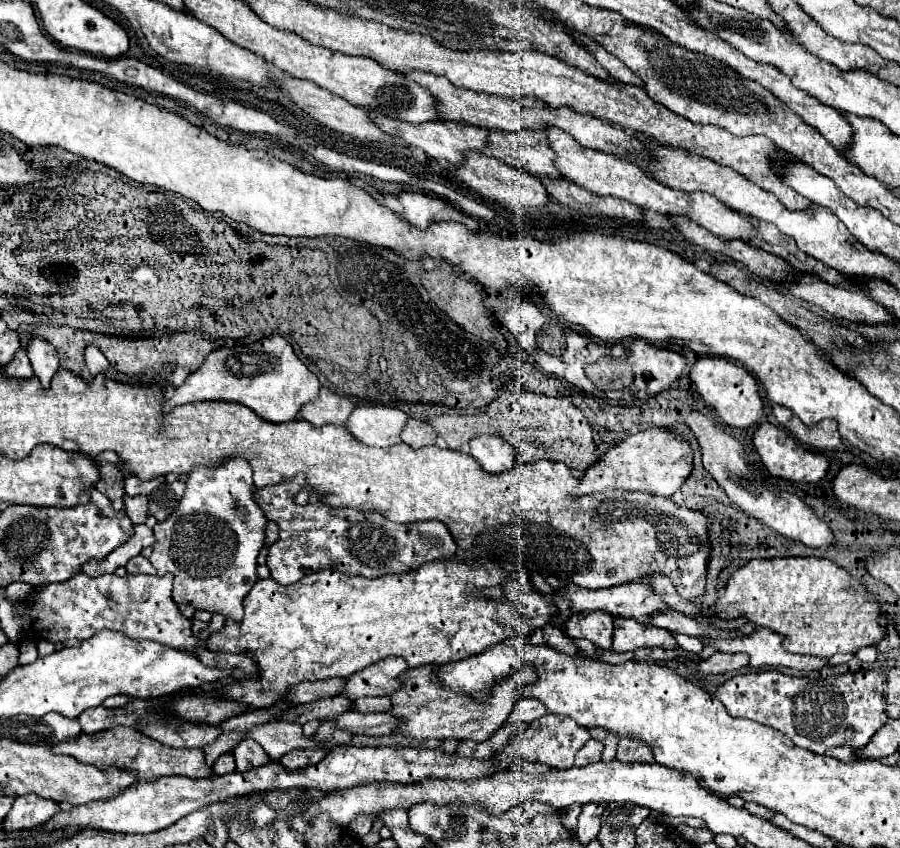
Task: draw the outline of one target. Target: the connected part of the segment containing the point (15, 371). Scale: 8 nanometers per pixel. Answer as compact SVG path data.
M21 347L15 353L13 361L9 361L9 365L5 365L3 371L5 371L5 375L17 377L17 379L29 379L29 377L33 377L33 369L31 369L31 363L29 363L25 347Z

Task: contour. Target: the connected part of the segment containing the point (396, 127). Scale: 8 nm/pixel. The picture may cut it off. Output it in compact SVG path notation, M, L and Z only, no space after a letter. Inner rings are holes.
M367 109L367 113L371 115L371 121L375 121L375 125L383 133L387 133L391 137L399 137L405 141L407 147L423 149L429 157L447 159L453 165L461 165L465 151L483 151L487 145L487 129L465 125L463 121L427 121L427 123L413 125L413 123L405 123L405 121L381 115L379 111L373 111L373 109Z

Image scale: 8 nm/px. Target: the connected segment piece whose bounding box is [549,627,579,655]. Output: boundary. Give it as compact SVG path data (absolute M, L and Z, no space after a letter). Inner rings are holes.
M549 627L549 645L557 651L563 651L563 653L577 653L577 647L575 647L575 641L569 639L561 629L557 627Z

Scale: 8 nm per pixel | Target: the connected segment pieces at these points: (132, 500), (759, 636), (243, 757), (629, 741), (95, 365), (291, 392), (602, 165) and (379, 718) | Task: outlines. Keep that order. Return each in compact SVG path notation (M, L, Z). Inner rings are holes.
M125 495L125 497L123 497L123 503L125 503L125 513L127 513L127 517L129 517L133 523L145 523L149 497L145 497L145 495L137 495L137 497Z
M757 627L749 637L735 639L707 639L703 645L711 645L723 653L747 653L751 657L751 667L789 667L795 671L821 671L829 665L829 659L817 659L809 655L795 655L783 649L783 639L771 629Z
M245 739L241 745L237 745L233 749L233 757L237 763L237 771L241 771L241 773L267 765L271 761L271 757L265 753L265 749L253 739Z
M623 737L619 741L617 749L617 759L619 761L641 761L641 763L653 763L653 753L649 751L649 745L643 741L637 741L637 737Z
M89 345L89 347L85 349L85 365L87 365L87 369L89 369L91 375L99 375L99 373L105 373L105 371L109 369L109 361L107 361L105 355L103 355L97 347L93 347L93 345Z
M279 333L259 339L251 345L221 347L207 355L205 363L189 375L189 379L175 389L175 395L165 401L163 411L175 405L195 401L241 401L259 417L271 423L287 423L297 419L301 405L313 401L321 389L317 375L295 355L293 347Z
M547 127L547 141L549 147L555 153L555 161L557 161L557 171L585 187L587 191L593 191L597 195L611 195L611 197L619 197L625 199L633 205L639 207L647 207L653 209L661 215L683 215L689 217L693 221L697 221L701 227L709 229L711 233L715 233L717 237L725 237L725 239L751 239L755 237L755 225L747 219L741 217L739 213L731 211L727 205L723 205L719 199L715 199L709 193L681 193L677 189L669 189L667 185L661 185L661 181L655 181L653 177L647 177L635 163L627 163L623 157L613 157L609 153L597 151L597 149L587 149L583 145L579 145L569 133L557 129L557 127Z
M347 711L335 719L341 729L347 729L355 735L391 735L393 721L391 713L359 713L359 711Z

